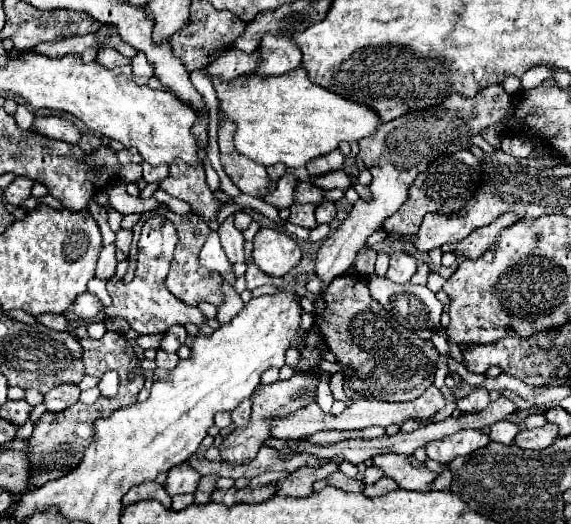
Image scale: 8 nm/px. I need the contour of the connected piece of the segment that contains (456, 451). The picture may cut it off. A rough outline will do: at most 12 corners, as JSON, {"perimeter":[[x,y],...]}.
{"perimeter":[[460,430],[428,442],[428,458],[446,466],[472,454],[490,438],[482,430]]}

